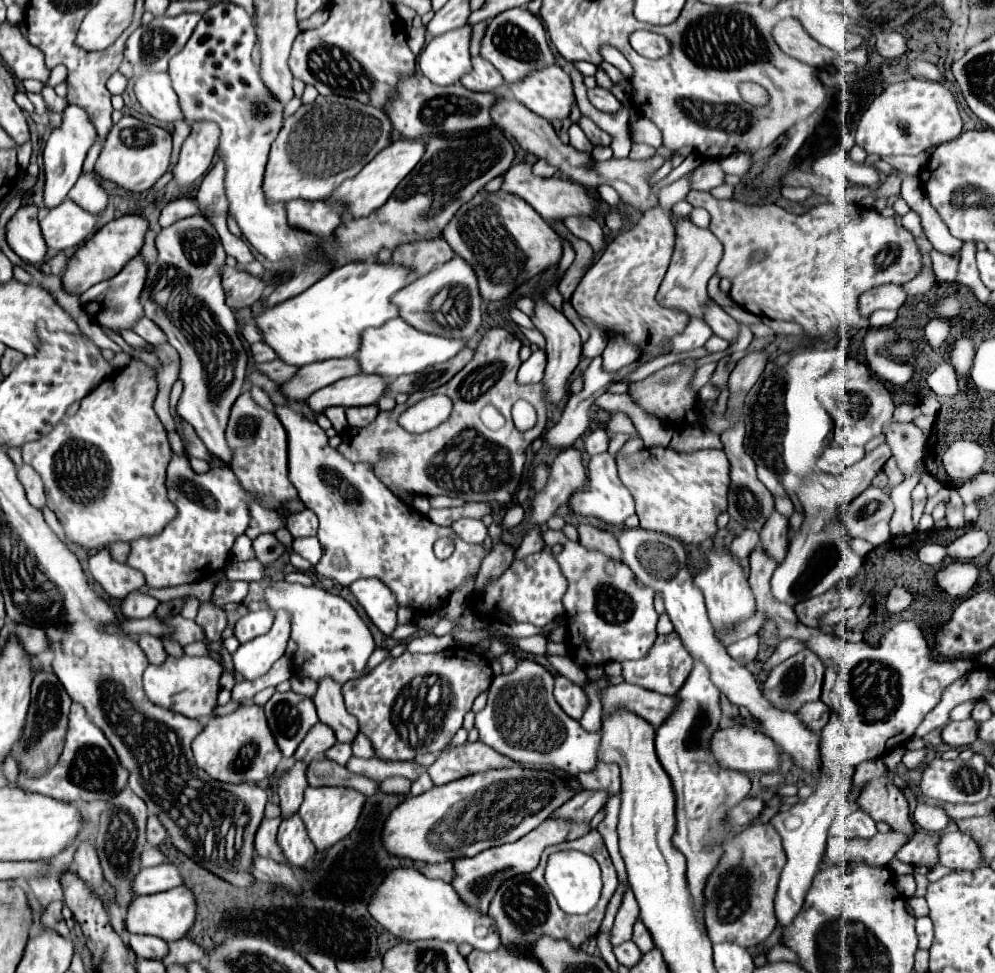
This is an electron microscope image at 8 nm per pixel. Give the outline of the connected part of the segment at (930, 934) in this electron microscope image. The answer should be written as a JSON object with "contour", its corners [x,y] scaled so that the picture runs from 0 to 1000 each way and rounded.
{"contour":[[[925,942],[921,947],[921,961],[923,961],[923,973],[935,975],[937,967],[939,967],[939,955],[937,955],[937,947],[933,942]]]}

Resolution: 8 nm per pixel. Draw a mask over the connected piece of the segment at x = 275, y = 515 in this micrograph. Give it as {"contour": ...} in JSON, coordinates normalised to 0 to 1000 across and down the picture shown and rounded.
{"contour":[[[257,517],[251,519],[251,531],[253,531],[253,535],[249,538],[249,544],[245,548],[251,554],[257,554],[263,548],[275,548],[277,544],[285,542],[285,538],[287,538],[287,533],[281,531],[279,525],[267,525]]]}

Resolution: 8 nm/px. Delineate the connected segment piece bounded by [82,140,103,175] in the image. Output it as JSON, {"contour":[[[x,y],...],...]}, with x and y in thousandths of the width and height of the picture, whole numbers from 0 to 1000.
{"contour":[[[97,144],[96,147],[89,153],[85,165],[83,168],[82,180],[91,177],[103,154],[104,146]]]}

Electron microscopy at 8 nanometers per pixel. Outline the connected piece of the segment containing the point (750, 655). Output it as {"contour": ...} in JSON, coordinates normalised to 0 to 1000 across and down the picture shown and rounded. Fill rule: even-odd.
{"contour":[[[752,655],[752,657],[744,657],[744,659],[738,659],[734,665],[732,665],[732,671],[734,675],[742,677],[742,679],[758,679],[760,671],[762,671],[762,657],[760,655]]]}

